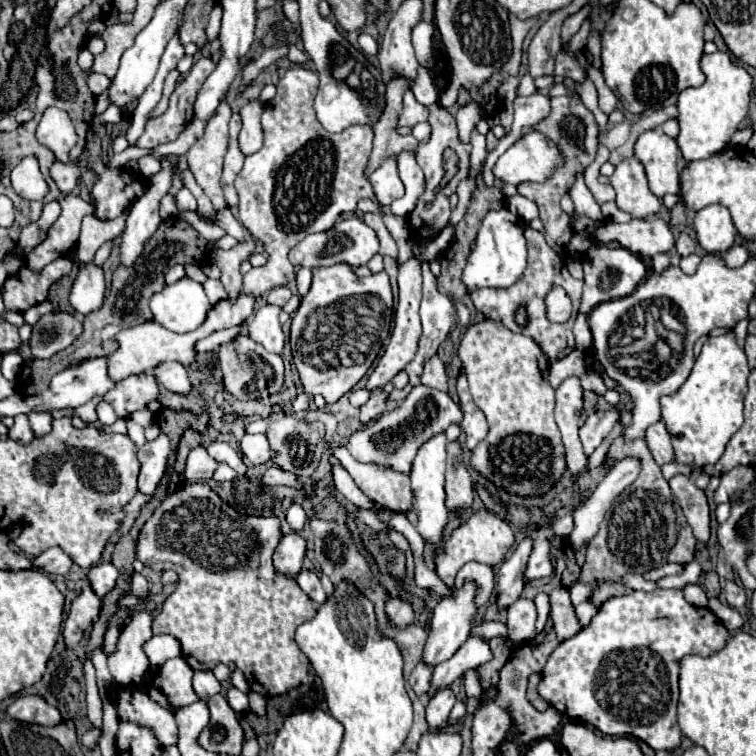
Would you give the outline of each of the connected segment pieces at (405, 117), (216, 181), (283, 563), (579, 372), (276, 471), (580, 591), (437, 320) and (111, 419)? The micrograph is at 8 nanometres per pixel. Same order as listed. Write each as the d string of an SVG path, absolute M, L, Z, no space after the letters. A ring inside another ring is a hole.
M408 90L404 94L404 108L398 120L398 126L414 126L418 122L424 122L428 118L428 108L422 106L420 102L416 102L414 94Z
M226 98L218 104L216 112L206 122L206 132L196 144L186 152L188 168L192 170L196 182L202 186L204 194L212 200L214 210L226 208L226 200L220 188L222 162L228 146L228 120L232 116L232 108Z
M298 532L282 534L280 544L274 550L274 566L278 572L294 578L302 568L302 560L306 554L306 540Z
M574 350L570 356L554 362L554 364L550 366L550 376L548 376L548 380L550 380L550 384L552 384L554 388L558 388L566 378L570 378L570 376L581 377L586 372L587 365L583 353Z
M268 466L266 468L266 472L264 472L264 476L262 476L262 482L264 484L286 484L286 486L296 486L298 490L300 490L300 494L306 494L304 492L304 488L298 484L298 480L296 480L296 476L292 476L290 472L284 472L282 468L278 468L278 466Z
M576 582L574 586L570 586L570 600L572 600L572 606L578 606L580 602L584 602L588 598L588 588L584 588L584 584Z
M426 262L422 264L422 276L424 276L424 284L422 284L422 302L420 302L422 336L420 336L420 342L418 342L416 358L414 358L410 364L406 364L406 368L404 368L404 370L408 372L408 376L410 376L410 382L408 382L406 388L402 388L402 390L396 390L396 388L394 388L394 390L388 394L388 400L392 400L392 402L402 402L402 400L410 394L410 390L420 384L420 376L422 376L424 364L438 352L440 344L448 338L448 334L452 332L452 328L454 328L454 324L456 324L456 308L454 308L454 304L452 304L452 300L450 300L448 296L442 296L442 294L436 290L436 278L434 278L434 274L430 272L430 266L428 266Z
M100 402L98 404L98 408L96 408L96 412L98 412L98 420L102 422L102 424L114 424L116 422L116 414L114 414L114 410L112 410L112 406L108 404L108 402Z

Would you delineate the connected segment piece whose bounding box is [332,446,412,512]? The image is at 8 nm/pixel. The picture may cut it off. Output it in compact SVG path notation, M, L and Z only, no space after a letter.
M332 446L338 462L348 470L356 486L370 496L378 506L392 512L406 512L412 504L410 480L400 472L392 472L390 468L376 468L374 464L356 462L344 446Z

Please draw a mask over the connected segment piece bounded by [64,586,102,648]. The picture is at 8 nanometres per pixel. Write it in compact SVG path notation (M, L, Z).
M84 586L84 592L72 602L70 614L64 622L64 642L68 648L78 644L84 630L92 626L94 618L98 620L100 608L102 608L102 598L90 586Z

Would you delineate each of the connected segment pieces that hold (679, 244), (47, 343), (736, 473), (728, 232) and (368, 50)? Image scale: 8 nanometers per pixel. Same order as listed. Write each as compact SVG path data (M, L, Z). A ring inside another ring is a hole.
M682 232L682 234L678 236L678 240L676 240L676 250L678 250L680 256L690 256L690 254L694 254L694 250L696 250L696 242L694 242L686 232Z
M52 310L42 314L32 326L30 348L34 358L52 358L56 352L66 350L84 332L82 316Z
M738 466L738 468L722 474L720 486L714 492L716 504L728 502L730 496L734 496L736 492L744 492L746 488L750 488L752 480L754 480L754 468L752 466Z
M710 204L698 210L694 216L694 230L706 252L724 254L736 242L736 228L728 216L728 208L720 204Z
M360 32L360 34L358 34L358 44L360 44L360 48L362 48L362 52L364 52L366 56L372 56L372 54L378 52L376 40L374 40L370 34L366 34L366 32Z

